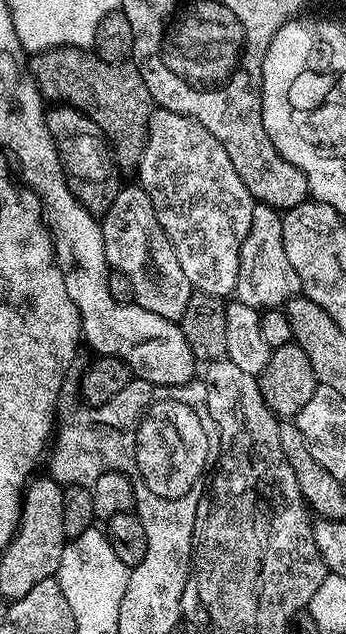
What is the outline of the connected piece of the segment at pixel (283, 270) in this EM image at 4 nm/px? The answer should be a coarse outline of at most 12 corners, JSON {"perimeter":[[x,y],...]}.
{"perimeter":[[256,204],[234,301],[262,312],[302,294],[283,214]]}

